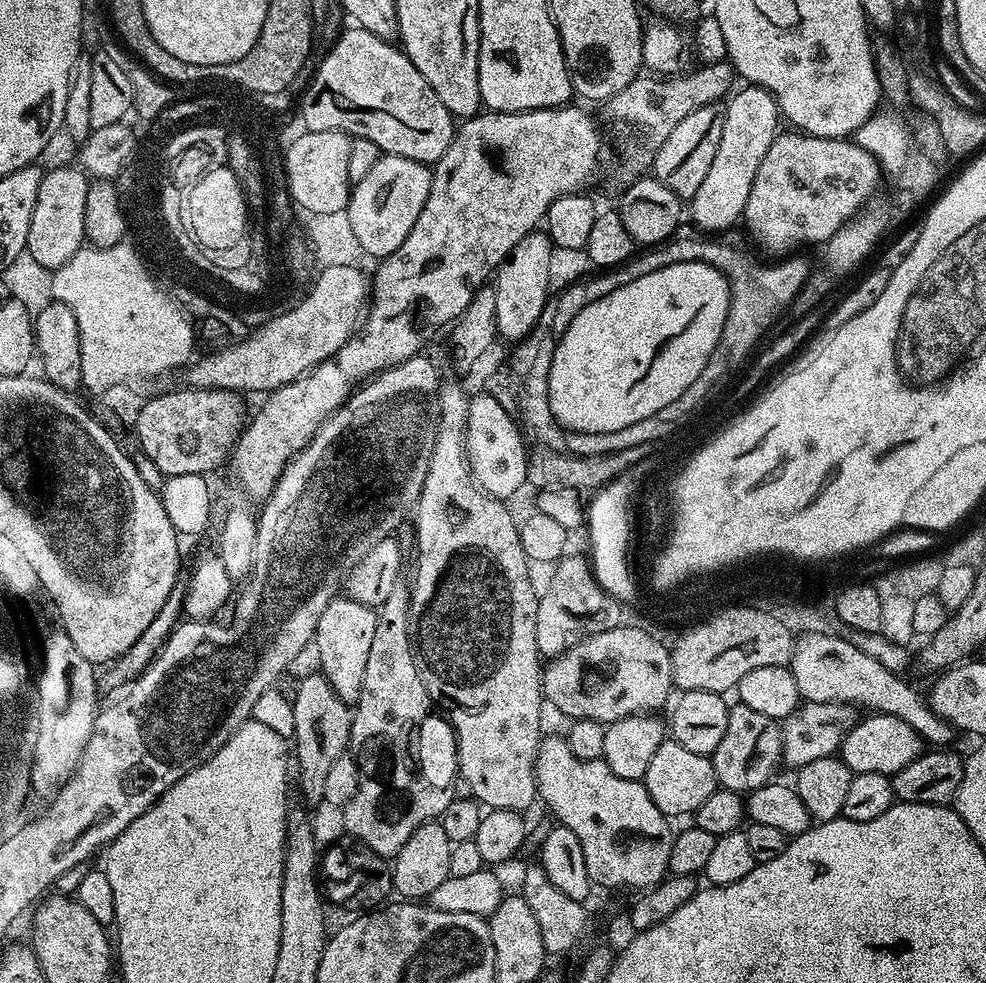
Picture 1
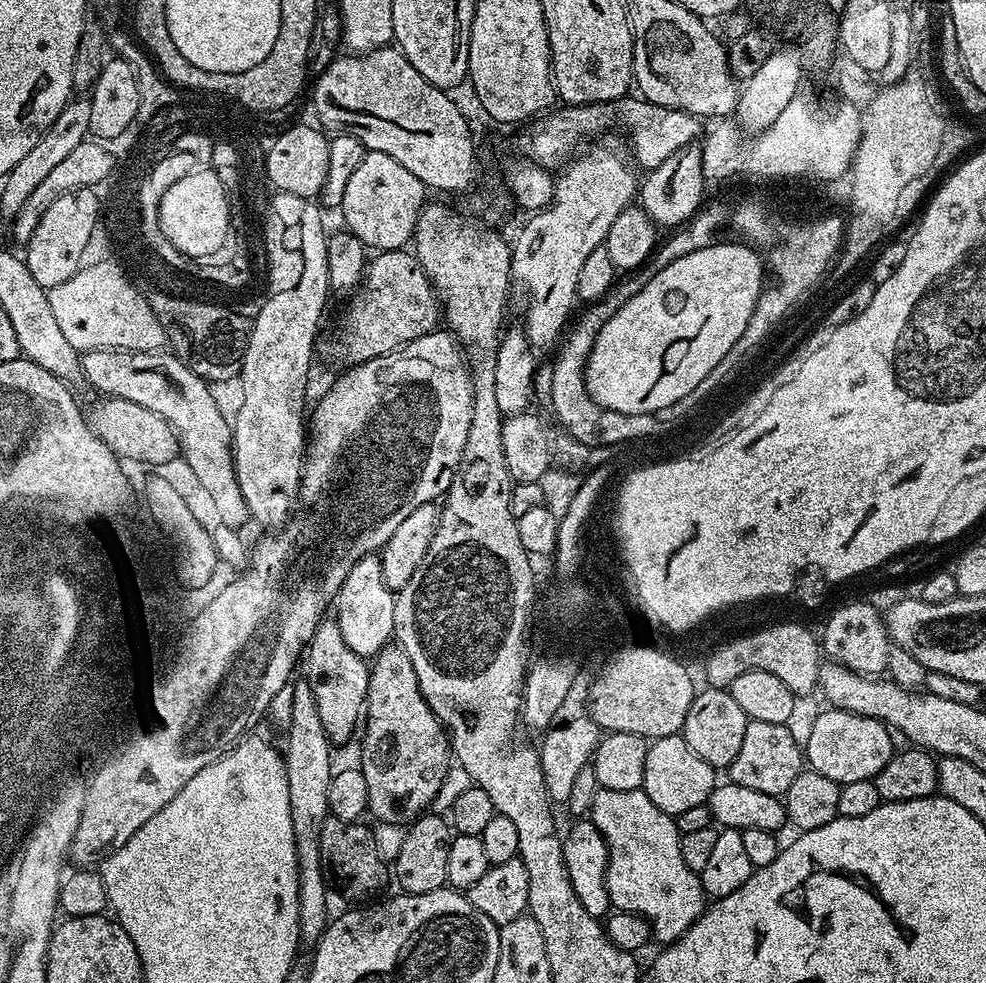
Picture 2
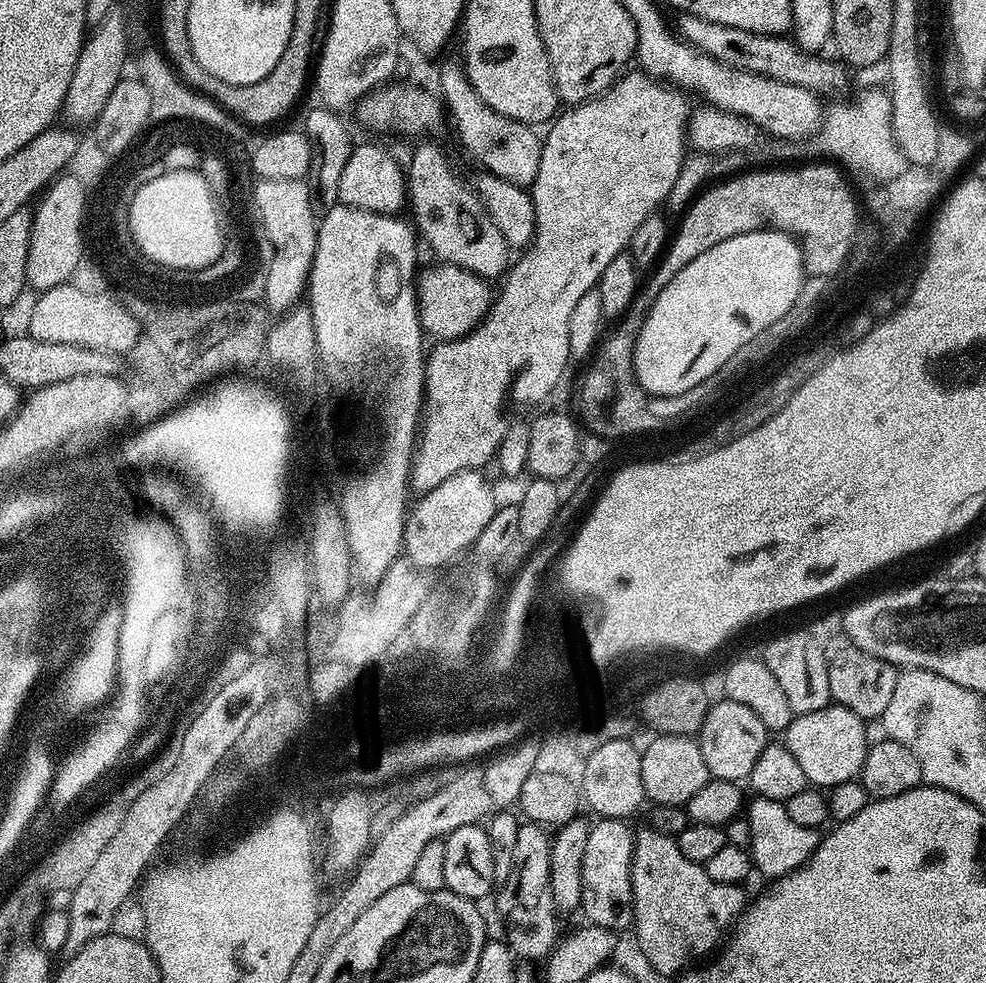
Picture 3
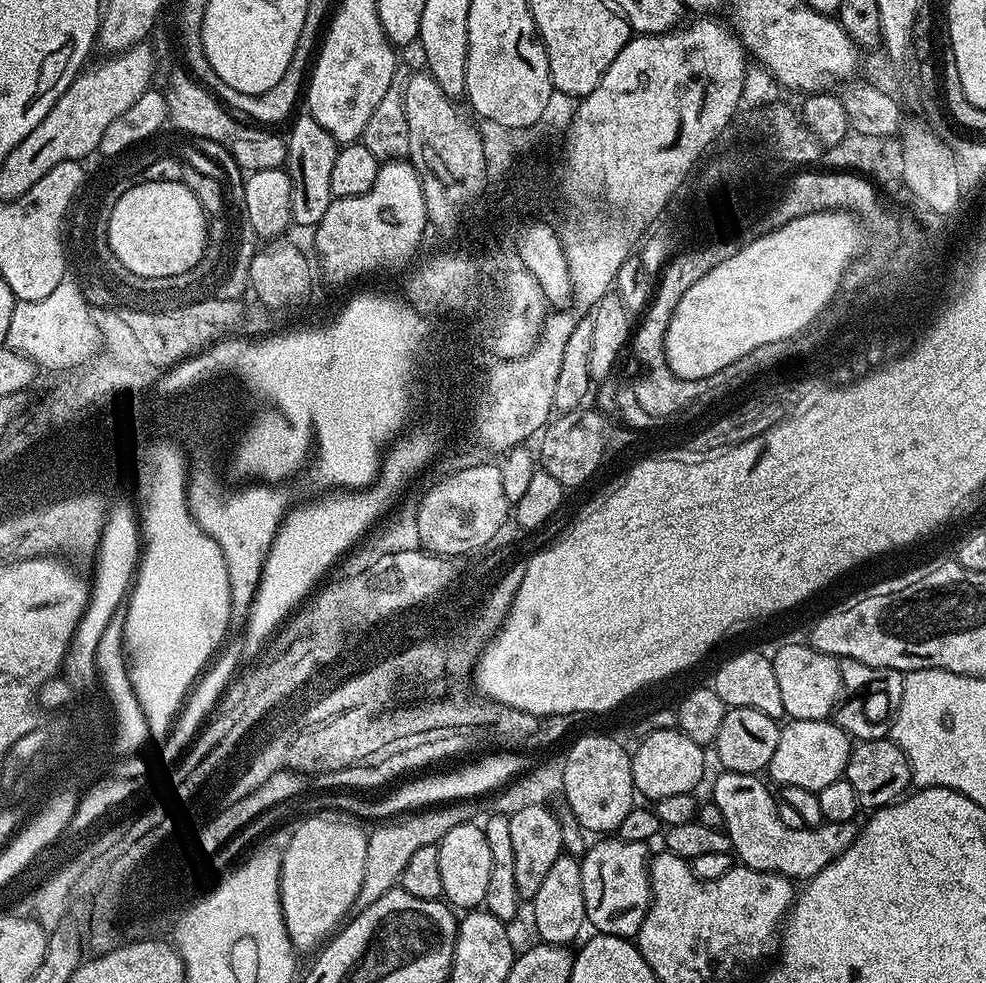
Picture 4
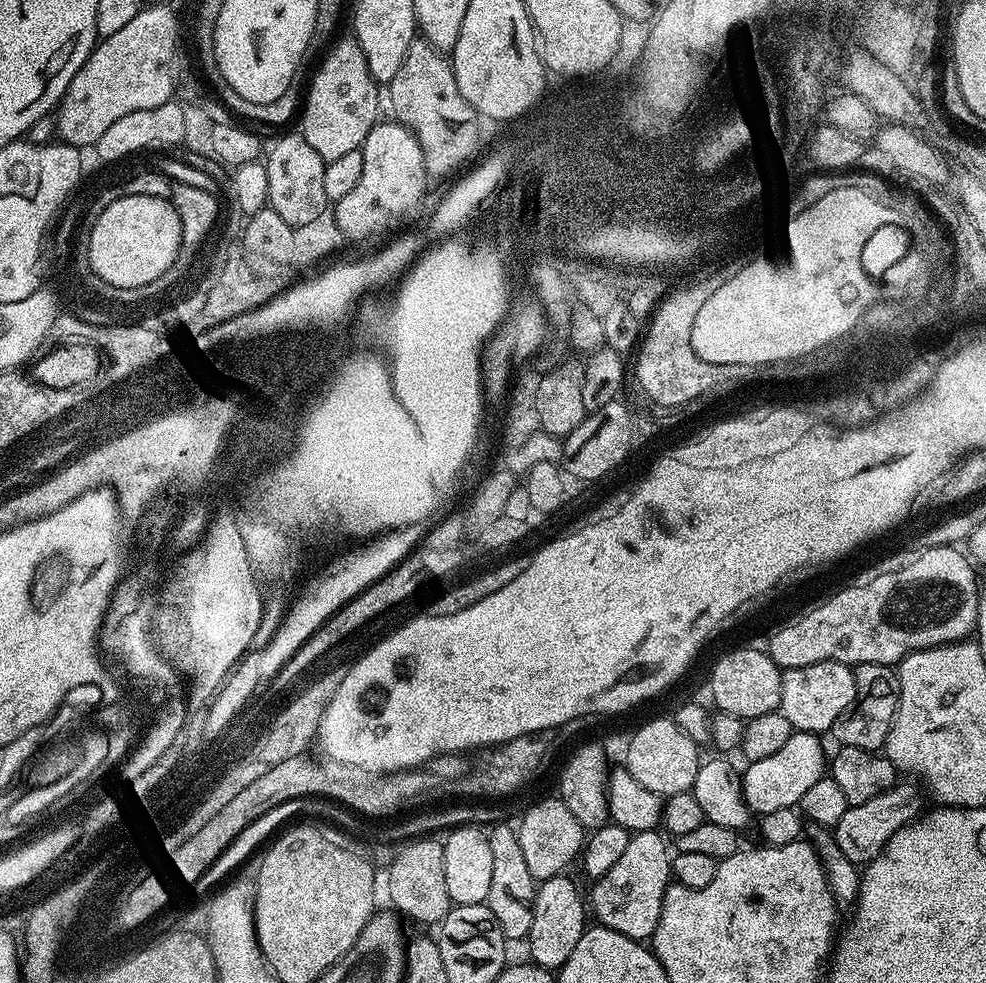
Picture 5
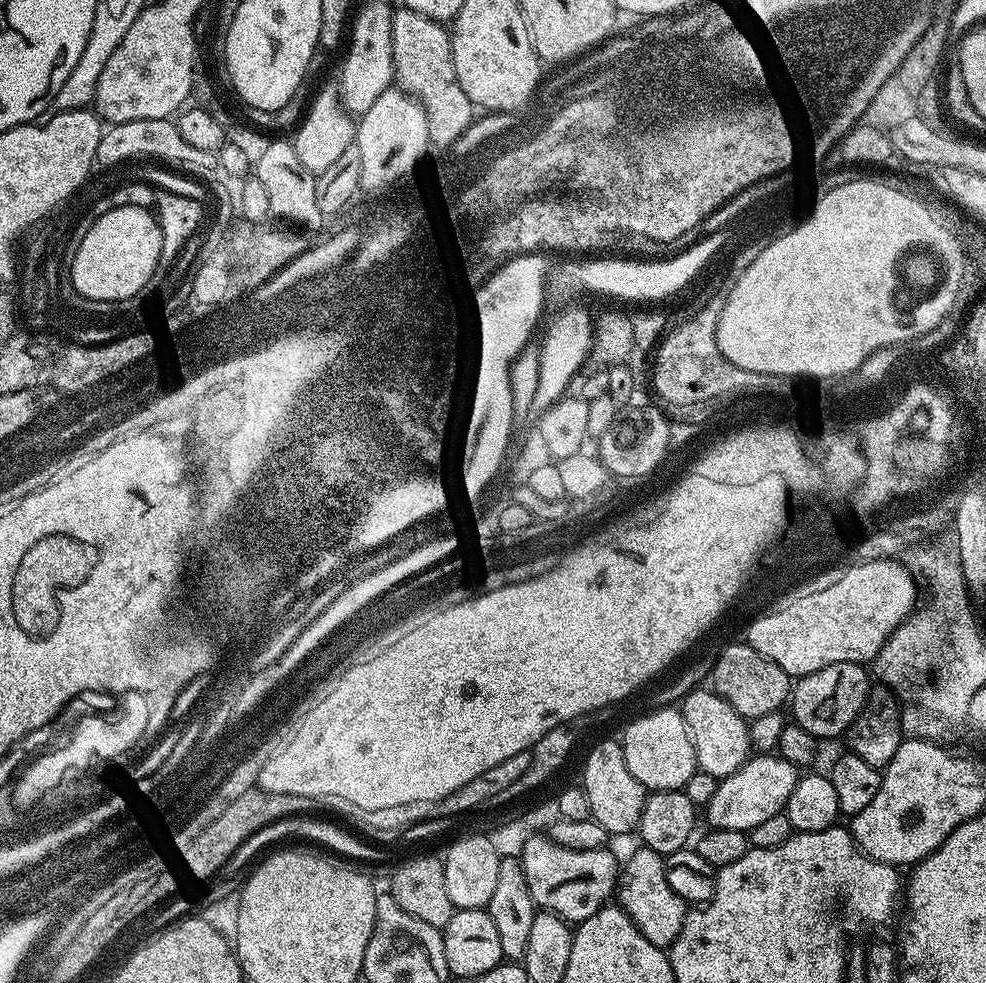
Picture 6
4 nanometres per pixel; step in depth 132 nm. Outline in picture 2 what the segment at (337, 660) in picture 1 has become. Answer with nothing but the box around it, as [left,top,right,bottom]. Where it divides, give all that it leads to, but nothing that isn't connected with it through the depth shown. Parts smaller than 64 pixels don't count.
[334,554,395,657]

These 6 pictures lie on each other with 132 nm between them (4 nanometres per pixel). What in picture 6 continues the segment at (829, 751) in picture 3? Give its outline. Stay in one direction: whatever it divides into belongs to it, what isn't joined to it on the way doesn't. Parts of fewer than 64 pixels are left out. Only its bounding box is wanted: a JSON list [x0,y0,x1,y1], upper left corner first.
[708,754,801,833]

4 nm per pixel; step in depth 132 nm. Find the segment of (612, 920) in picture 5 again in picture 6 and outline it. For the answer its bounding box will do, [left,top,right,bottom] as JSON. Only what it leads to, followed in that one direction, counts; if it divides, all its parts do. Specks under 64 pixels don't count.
[618,848,686,950]

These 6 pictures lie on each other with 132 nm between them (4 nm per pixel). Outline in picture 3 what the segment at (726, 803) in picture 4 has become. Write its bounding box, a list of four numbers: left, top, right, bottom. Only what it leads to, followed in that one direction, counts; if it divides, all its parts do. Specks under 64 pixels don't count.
[746,796,822,878]

